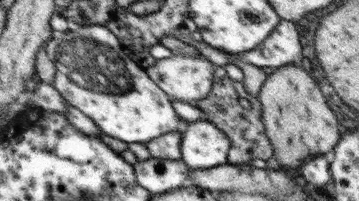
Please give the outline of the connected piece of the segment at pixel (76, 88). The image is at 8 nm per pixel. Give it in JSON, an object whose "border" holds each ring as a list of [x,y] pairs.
{"border":[[[88,24],[72,26],[65,32],[54,31],[47,53],[55,60],[52,85],[68,104],[85,114],[103,133],[128,144],[146,144],[162,134],[184,128],[183,119],[173,109],[168,94],[130,58],[106,26]]]}

